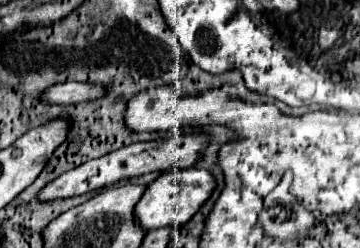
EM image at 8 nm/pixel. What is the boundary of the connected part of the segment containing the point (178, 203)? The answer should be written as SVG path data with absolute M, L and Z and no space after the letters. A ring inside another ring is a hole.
M190 167L190 169L176 169L170 173L162 173L156 181L152 181L146 187L140 203L136 205L136 211L134 211L136 221L148 231L158 229L158 227L166 227L166 225L174 225L174 227L184 225L212 197L214 189L216 189L216 179L206 169Z

